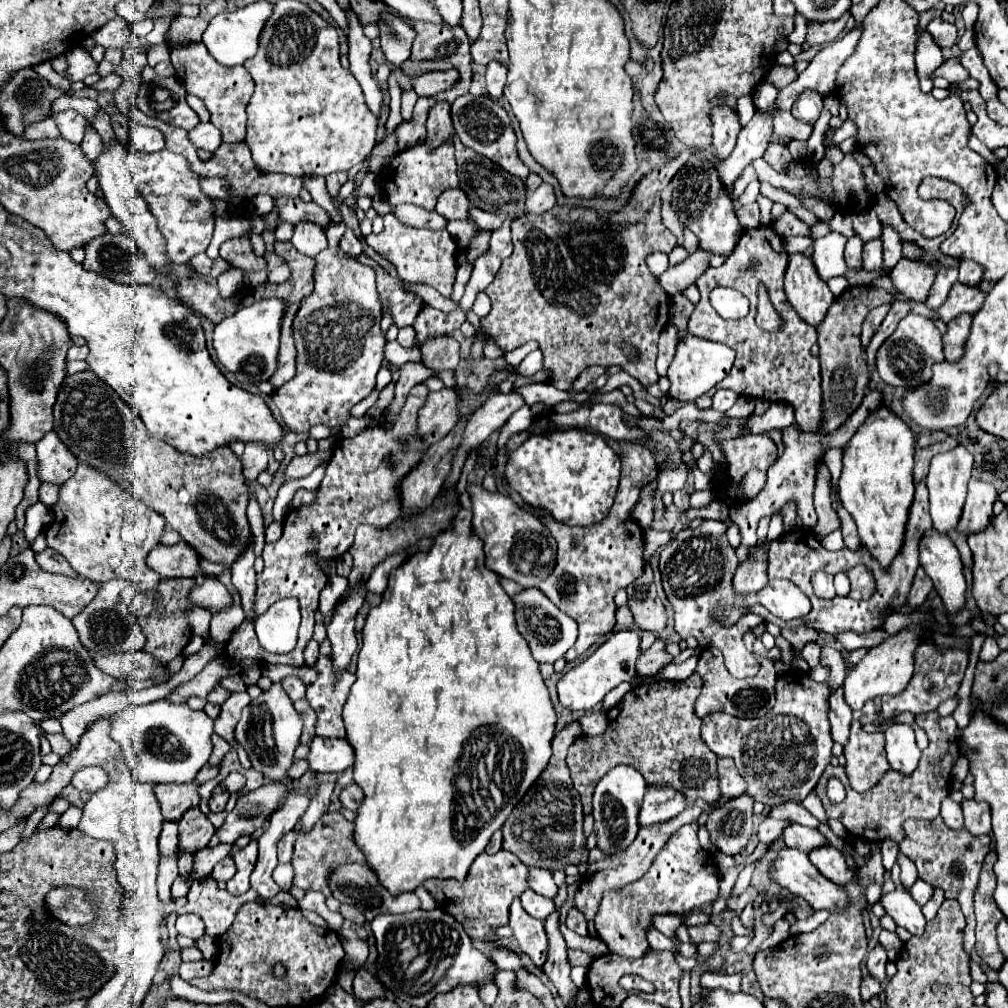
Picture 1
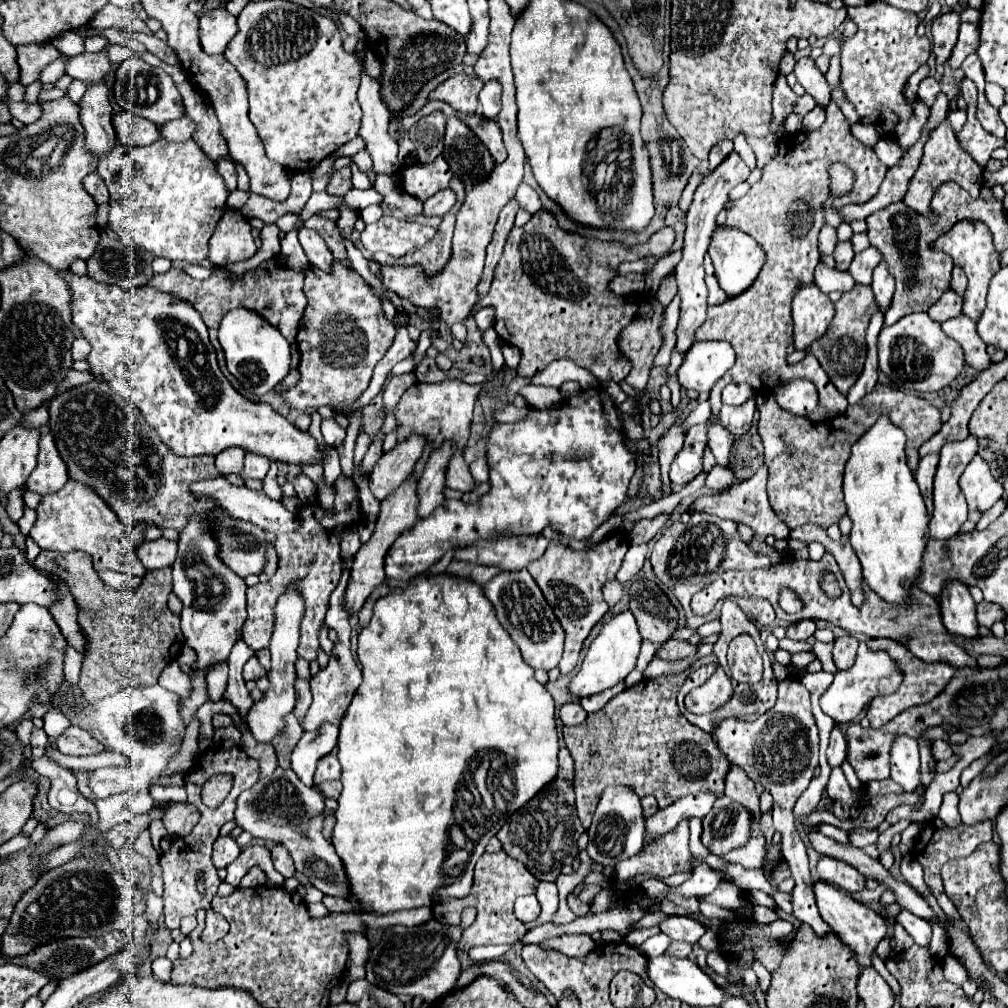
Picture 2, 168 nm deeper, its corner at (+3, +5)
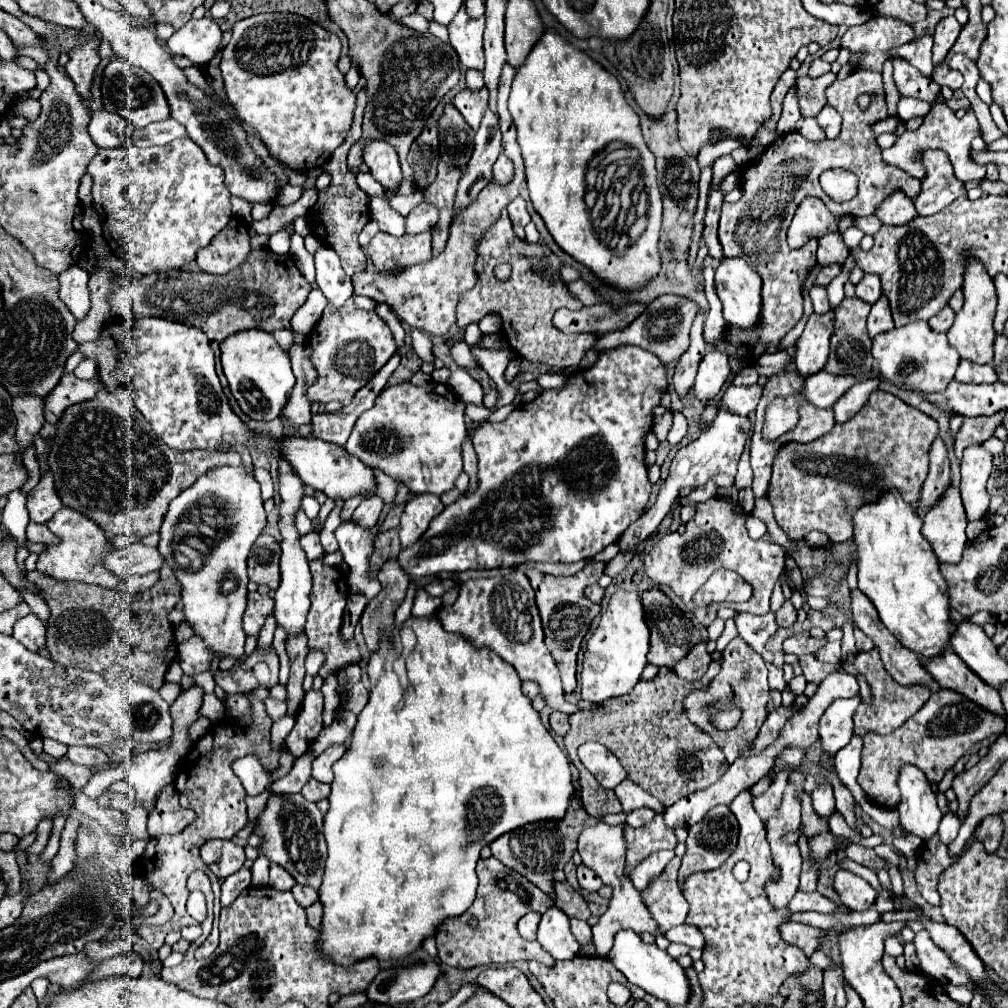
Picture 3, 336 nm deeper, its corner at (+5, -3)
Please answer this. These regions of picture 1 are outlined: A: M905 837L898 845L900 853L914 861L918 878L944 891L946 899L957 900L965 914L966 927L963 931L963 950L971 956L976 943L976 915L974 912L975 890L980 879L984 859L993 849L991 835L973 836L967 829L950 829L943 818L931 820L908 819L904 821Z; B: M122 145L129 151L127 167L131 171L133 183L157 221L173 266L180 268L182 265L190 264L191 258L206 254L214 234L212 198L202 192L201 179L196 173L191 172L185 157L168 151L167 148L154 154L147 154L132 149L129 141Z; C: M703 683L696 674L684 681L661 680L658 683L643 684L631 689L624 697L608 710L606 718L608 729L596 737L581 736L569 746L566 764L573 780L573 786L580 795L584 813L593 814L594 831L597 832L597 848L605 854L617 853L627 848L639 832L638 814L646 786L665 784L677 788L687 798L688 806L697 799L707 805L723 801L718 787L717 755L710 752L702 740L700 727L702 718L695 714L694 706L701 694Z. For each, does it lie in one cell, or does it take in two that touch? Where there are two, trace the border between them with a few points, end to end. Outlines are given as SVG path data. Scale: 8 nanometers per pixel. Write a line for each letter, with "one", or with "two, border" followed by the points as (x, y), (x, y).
A: one
B: one
C: two, border (647, 783), (638, 770), (630, 764), (616, 764), (596, 783), (591, 796), (592, 812)

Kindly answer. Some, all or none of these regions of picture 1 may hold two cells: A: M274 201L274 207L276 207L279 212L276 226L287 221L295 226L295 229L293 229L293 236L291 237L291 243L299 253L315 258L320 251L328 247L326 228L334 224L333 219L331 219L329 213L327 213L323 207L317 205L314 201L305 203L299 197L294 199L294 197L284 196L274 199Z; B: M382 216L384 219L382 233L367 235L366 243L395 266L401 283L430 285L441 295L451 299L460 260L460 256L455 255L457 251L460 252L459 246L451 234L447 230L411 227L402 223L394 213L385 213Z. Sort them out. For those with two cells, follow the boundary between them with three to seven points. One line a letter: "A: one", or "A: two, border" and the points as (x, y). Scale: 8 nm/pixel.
A: two, border (294, 225), (301, 219), (307, 219), (325, 228)
B: one

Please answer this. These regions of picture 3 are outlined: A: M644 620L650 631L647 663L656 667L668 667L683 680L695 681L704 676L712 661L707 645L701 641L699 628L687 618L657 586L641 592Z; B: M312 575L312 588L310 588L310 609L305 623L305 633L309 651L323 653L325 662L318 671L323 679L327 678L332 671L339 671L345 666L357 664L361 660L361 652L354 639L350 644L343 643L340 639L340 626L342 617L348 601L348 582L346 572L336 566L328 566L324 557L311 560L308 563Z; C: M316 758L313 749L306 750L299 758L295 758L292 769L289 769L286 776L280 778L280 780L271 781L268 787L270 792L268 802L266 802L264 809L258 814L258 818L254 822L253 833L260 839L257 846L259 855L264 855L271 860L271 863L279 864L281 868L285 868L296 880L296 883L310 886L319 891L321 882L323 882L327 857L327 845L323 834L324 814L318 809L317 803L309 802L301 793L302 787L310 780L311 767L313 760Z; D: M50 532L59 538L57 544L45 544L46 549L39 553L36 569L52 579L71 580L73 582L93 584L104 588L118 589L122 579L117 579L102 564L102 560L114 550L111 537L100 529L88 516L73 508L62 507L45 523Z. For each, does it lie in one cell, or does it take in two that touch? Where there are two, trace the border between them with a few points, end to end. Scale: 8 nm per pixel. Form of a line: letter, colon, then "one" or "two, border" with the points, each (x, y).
A: two, border (701, 641), (696, 643), (670, 668)
B: one
C: two, border (300, 793), (285, 794), (270, 794)
D: one

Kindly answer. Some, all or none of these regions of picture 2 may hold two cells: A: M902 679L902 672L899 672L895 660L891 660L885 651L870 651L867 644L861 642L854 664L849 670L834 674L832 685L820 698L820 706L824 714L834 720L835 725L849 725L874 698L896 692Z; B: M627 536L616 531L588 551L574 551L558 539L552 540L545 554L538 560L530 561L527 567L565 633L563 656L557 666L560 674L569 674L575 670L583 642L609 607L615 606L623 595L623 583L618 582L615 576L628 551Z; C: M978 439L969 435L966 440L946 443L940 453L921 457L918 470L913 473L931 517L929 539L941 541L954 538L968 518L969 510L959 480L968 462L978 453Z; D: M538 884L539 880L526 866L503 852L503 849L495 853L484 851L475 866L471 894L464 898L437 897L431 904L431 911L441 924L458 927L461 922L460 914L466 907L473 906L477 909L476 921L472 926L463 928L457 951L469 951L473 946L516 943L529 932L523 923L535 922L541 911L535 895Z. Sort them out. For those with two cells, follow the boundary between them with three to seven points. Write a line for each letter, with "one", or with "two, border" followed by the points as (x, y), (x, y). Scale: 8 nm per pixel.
A: one
B: two, border (614, 579), (610, 579), (601, 588), (603, 600), (609, 606)
C: two, border (939, 453), (939, 460), (932, 478), (932, 509), (930, 513)
D: two, border (534, 894), (521, 895), (514, 902), (514, 915), (522, 923)

